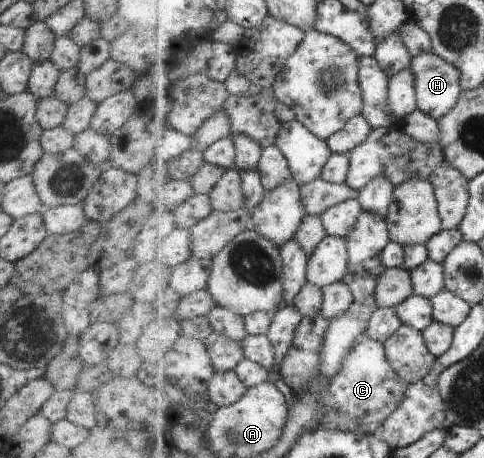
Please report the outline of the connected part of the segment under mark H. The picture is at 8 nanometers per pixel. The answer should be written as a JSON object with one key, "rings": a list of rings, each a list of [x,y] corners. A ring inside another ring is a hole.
{"rings":[[[434,52],[413,57],[419,109],[437,120],[454,110],[463,94],[463,71]]]}

